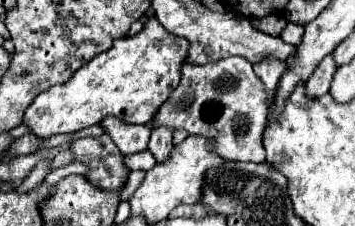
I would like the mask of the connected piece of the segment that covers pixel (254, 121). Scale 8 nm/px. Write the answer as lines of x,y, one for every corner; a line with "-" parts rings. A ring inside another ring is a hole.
227,57
205,65
183,63
181,83
169,99
157,109
151,127
185,129
191,135
209,137
215,141
215,153
229,161
265,161
261,143
267,125
267,93
253,65
245,57

